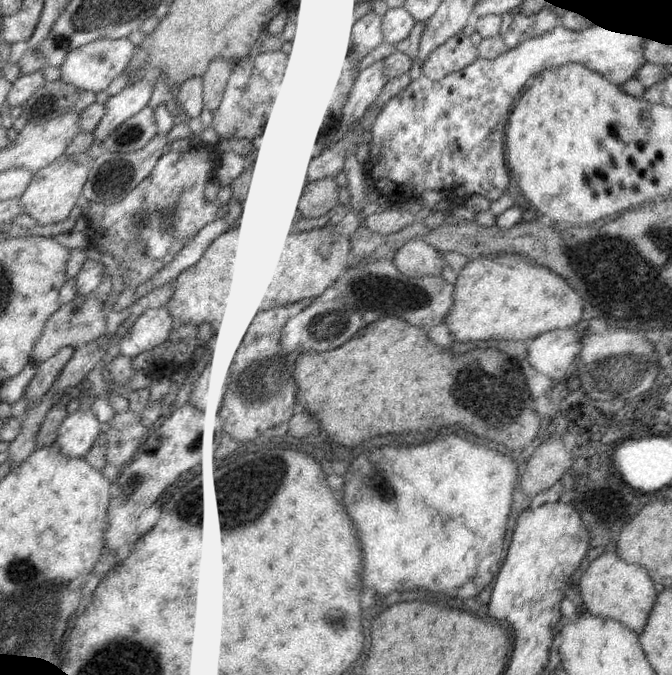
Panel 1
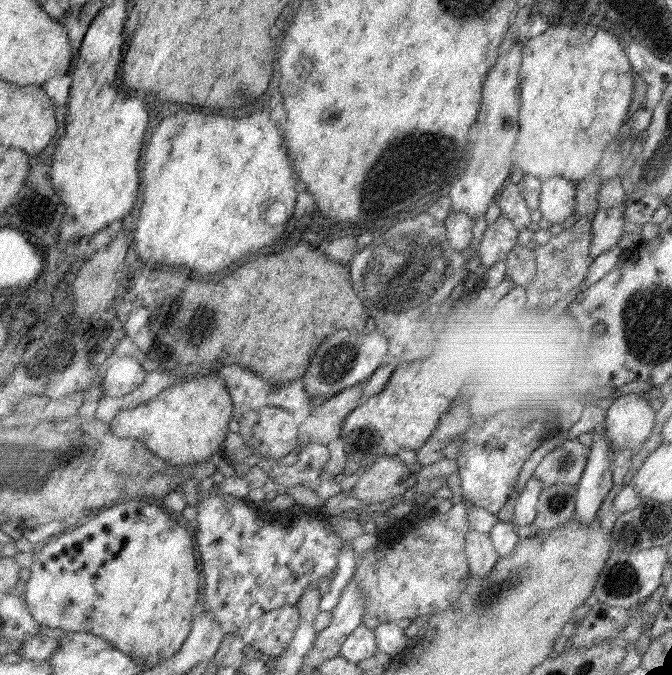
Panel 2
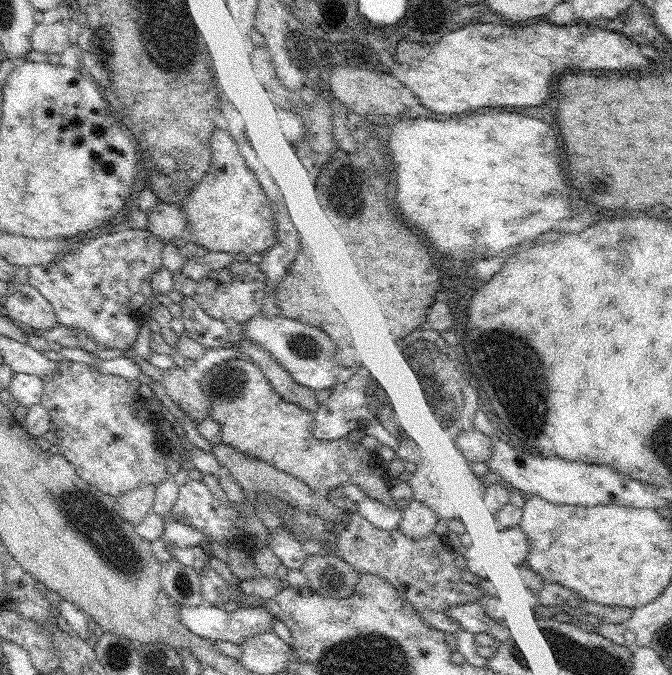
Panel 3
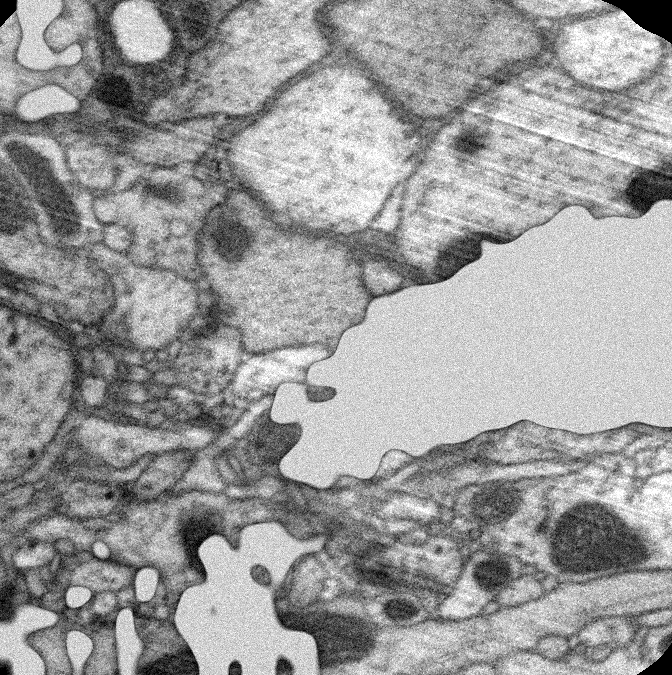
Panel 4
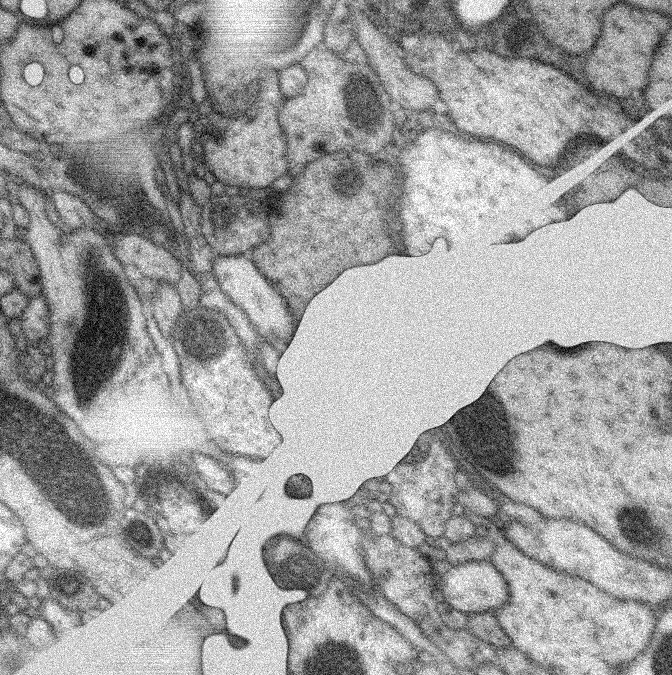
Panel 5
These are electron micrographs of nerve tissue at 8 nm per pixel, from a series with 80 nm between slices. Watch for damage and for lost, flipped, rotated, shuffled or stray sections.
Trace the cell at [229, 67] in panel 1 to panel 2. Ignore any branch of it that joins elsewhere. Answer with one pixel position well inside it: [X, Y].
[481, 556]

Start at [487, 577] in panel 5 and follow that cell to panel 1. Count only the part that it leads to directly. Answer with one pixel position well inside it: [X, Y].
[77, 433]

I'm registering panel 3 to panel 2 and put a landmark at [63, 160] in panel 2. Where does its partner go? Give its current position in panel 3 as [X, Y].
[480, 39]

